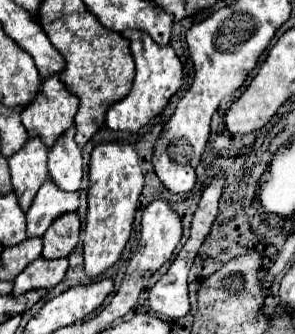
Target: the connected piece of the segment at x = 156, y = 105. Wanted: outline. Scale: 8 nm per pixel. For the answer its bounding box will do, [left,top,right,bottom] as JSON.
[105,31,183,133]

